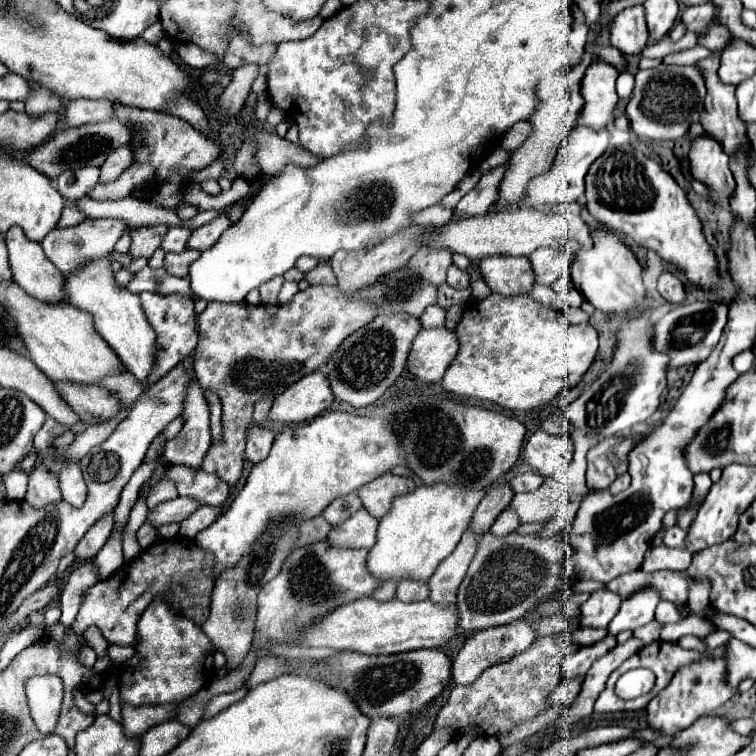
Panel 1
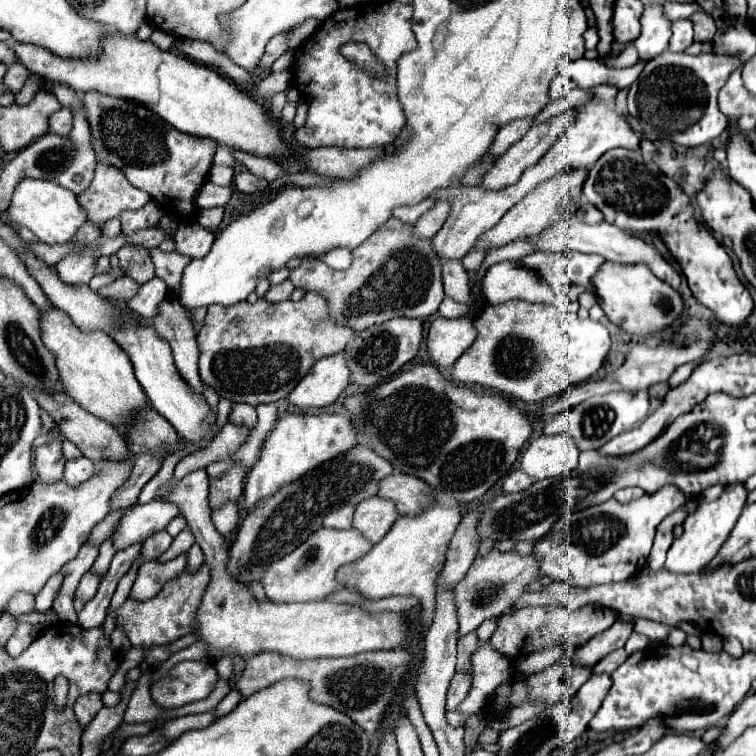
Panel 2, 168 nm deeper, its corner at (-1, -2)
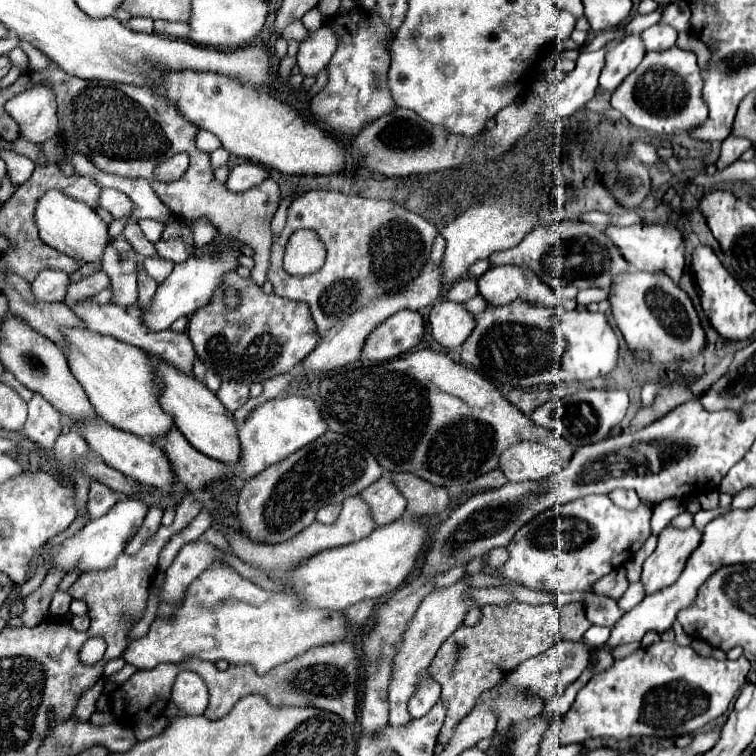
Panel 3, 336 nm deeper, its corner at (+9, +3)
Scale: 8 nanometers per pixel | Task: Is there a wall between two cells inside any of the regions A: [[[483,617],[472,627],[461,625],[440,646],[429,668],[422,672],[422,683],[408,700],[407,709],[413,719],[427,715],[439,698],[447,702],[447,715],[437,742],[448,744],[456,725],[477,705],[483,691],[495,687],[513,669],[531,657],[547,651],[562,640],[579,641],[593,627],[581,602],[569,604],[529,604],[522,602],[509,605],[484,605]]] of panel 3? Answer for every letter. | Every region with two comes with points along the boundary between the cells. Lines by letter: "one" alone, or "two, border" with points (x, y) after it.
A: two, border (429, 668), (429, 673), (440, 686), (441, 697)

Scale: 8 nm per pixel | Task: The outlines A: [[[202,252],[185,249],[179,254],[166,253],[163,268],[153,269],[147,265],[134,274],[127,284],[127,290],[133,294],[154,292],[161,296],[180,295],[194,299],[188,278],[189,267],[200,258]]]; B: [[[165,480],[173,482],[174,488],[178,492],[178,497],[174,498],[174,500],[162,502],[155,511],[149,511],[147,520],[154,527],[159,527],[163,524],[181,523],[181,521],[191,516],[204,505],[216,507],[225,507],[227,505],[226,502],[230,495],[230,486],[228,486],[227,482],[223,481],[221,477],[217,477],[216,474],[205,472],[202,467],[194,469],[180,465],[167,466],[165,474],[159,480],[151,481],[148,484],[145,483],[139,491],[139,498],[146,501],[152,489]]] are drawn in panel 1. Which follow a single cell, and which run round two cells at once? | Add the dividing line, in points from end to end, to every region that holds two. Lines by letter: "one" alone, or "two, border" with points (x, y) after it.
A: two, border (164, 267), (172, 275), (187, 277)
B: two, border (178, 496), (194, 497), (204, 504)

